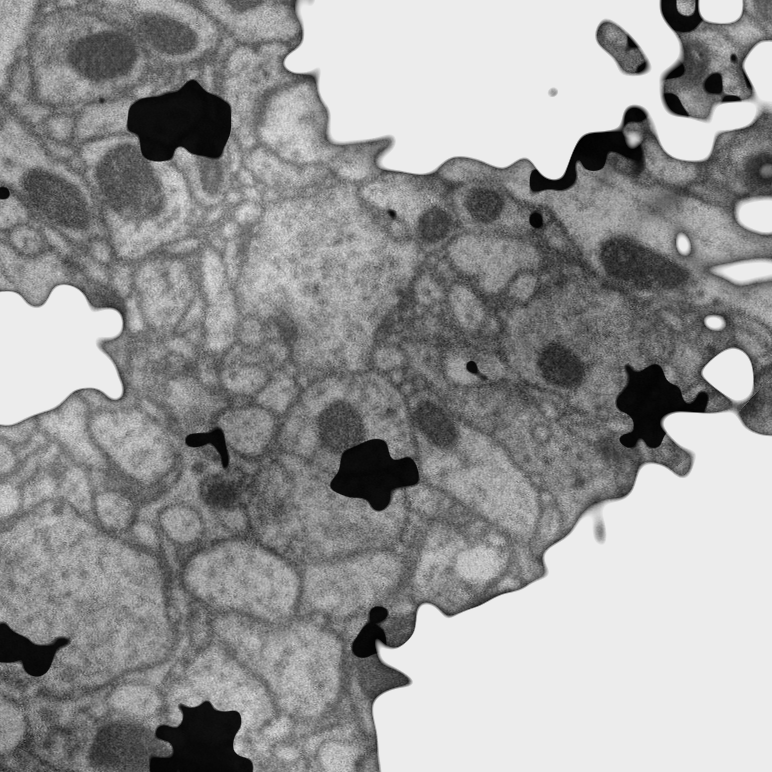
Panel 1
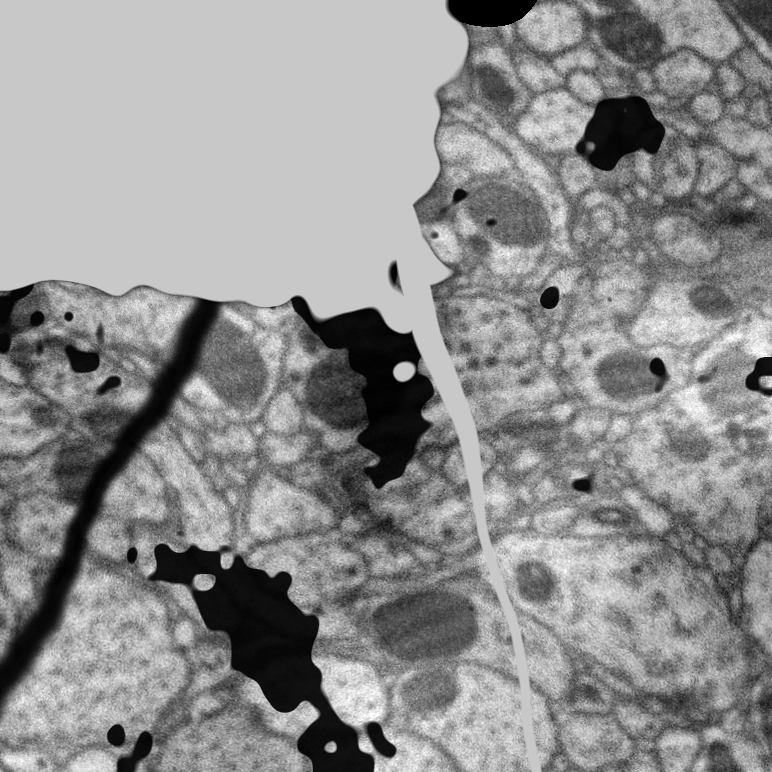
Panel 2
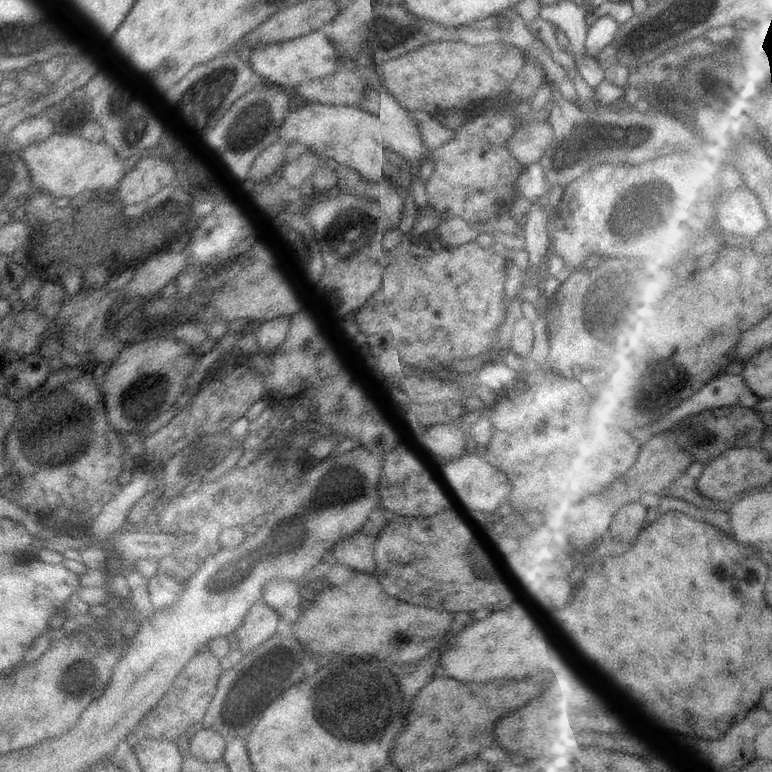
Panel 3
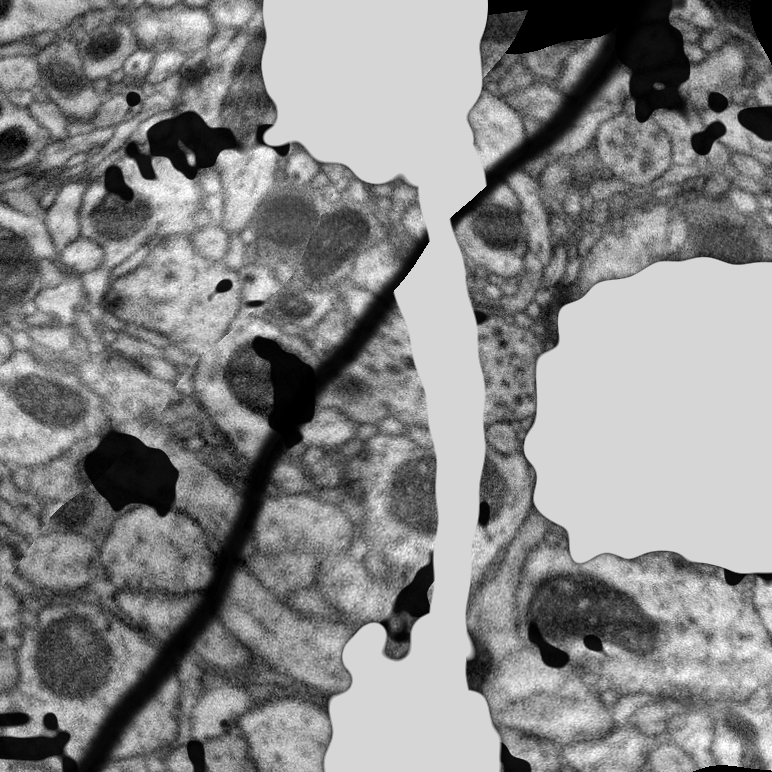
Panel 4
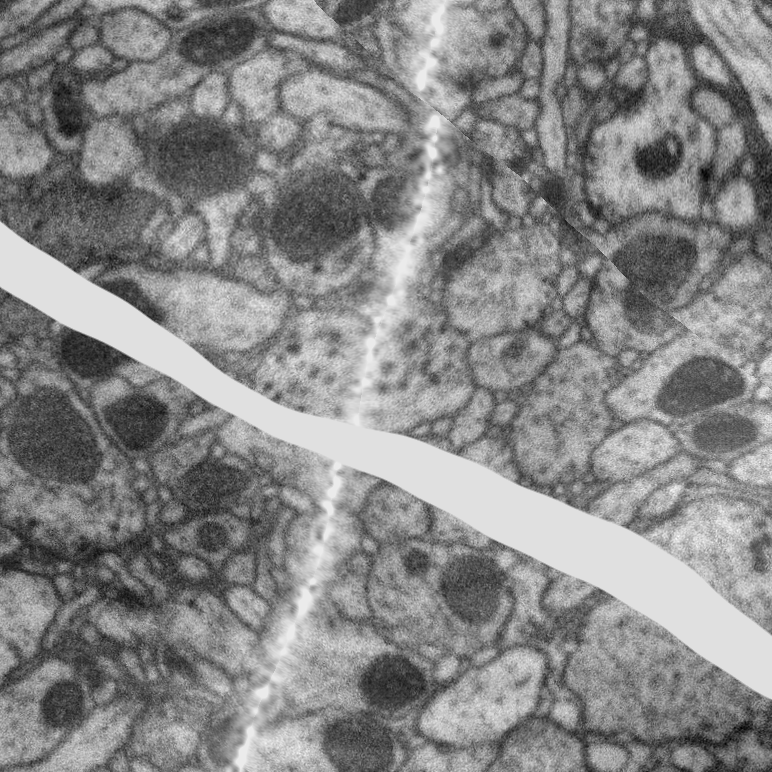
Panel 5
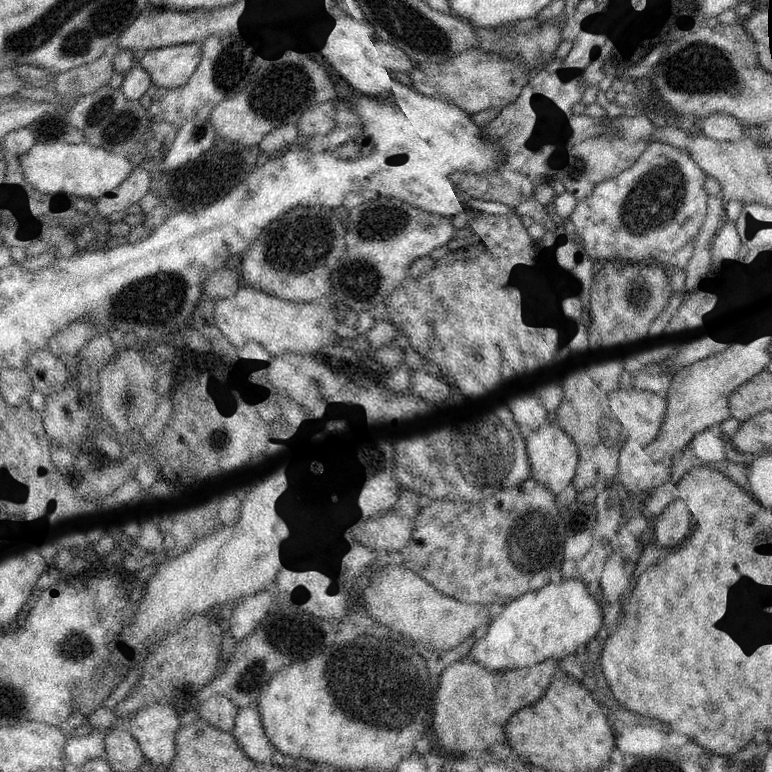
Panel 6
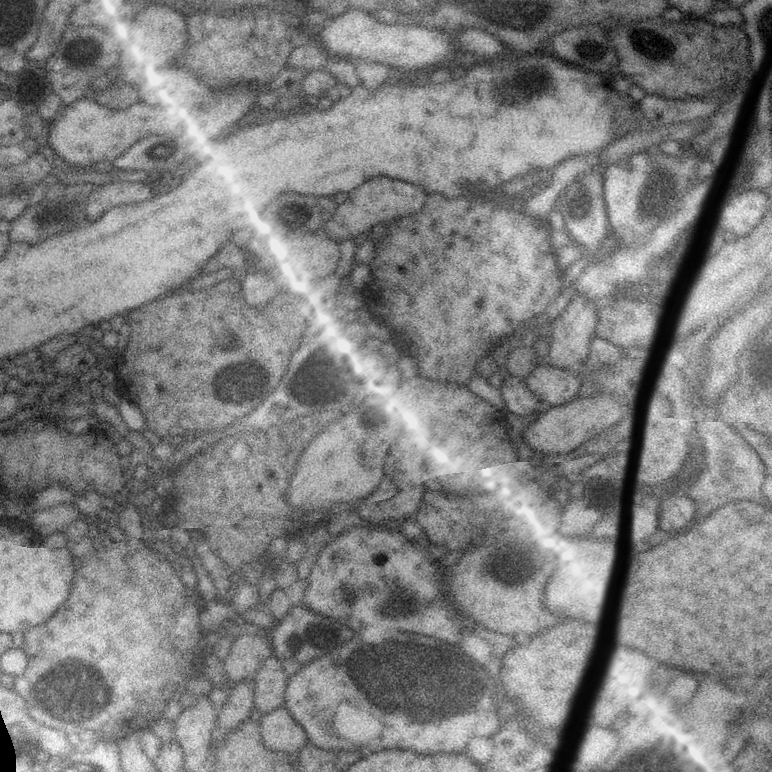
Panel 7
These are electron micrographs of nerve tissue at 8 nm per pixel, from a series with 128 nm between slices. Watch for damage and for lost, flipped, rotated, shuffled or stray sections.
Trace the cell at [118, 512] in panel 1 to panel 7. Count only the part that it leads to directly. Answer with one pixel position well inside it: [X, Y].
[677, 513]

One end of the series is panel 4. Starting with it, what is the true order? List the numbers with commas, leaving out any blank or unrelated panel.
4, 2, 5, 3, 6, 1, 7

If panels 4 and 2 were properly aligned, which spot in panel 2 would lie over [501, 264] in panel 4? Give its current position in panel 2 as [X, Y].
[503, 255]

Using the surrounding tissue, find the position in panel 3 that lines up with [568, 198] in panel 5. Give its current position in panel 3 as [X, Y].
[539, 240]

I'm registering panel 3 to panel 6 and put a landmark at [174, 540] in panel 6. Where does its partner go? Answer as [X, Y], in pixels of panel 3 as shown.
[173, 567]

